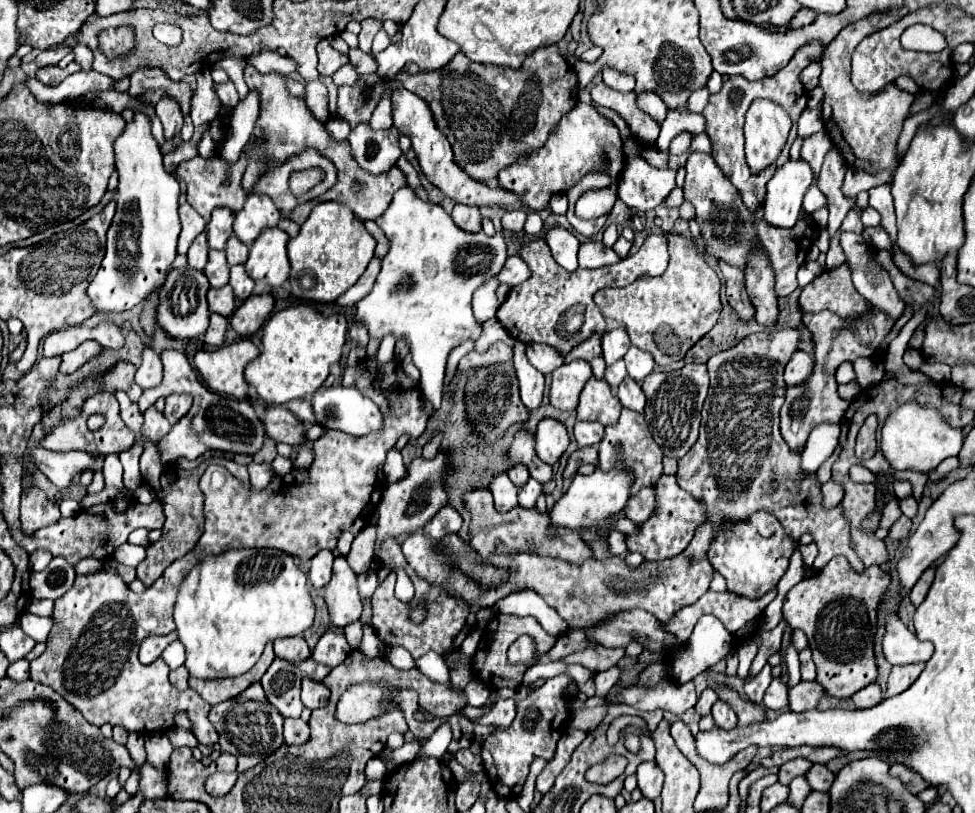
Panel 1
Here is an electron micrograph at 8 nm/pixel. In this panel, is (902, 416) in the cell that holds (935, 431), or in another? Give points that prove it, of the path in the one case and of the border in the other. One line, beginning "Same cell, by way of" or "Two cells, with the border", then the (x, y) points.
Same cell, by way of (918, 421)

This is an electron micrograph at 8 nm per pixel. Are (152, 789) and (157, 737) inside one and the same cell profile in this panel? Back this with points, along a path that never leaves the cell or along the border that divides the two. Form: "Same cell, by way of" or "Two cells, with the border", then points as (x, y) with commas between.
Two cells, with the border (146, 762), (149, 762), (153, 767), (155, 767), (155, 769), (158, 769), (159, 771), (166, 771)

